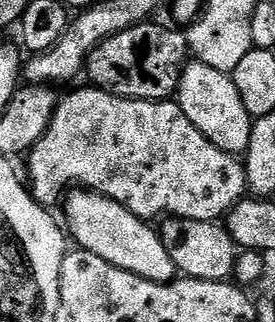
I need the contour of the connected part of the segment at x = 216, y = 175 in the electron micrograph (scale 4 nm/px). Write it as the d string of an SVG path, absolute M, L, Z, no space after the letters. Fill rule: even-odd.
M86 88L75 89L68 97L64 96L60 100L45 135L41 135L41 139L32 147L31 152L26 154L25 161L27 161L28 173L26 176L29 178L29 188L39 204L55 207L55 204L58 201L60 204L61 198L72 187L82 187L93 193L104 193L109 199L113 199L124 205L129 211L133 211L133 215L144 219L180 217L181 219L197 219L198 221L219 221L226 218L237 202L243 200L248 192L247 172L243 169L243 161L236 154L221 151L221 147L217 147L209 139L205 139L205 135L201 135L201 131L197 131L197 127L193 127L193 123L189 123L189 119L185 119L185 111L181 111L181 107L174 100L134 101L128 97L114 97L113 94L106 93L104 89Z

